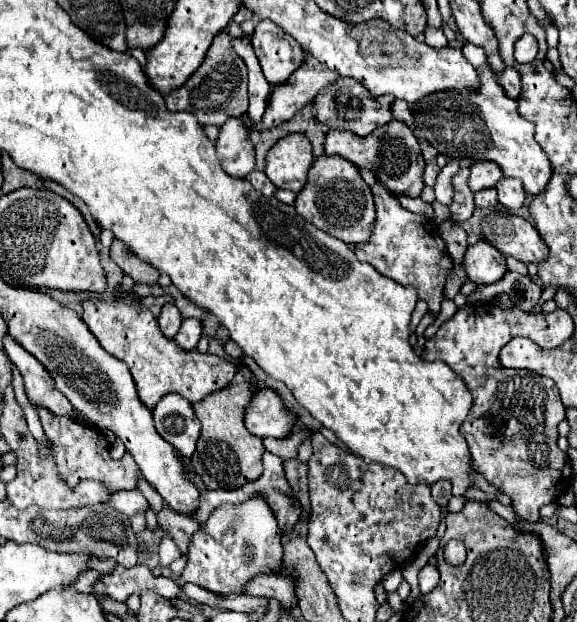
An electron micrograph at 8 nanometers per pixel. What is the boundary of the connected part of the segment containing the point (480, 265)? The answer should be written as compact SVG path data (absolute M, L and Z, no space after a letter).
M479 241L465 253L465 269L471 281L477 285L489 285L499 281L507 273L505 257L491 243Z

